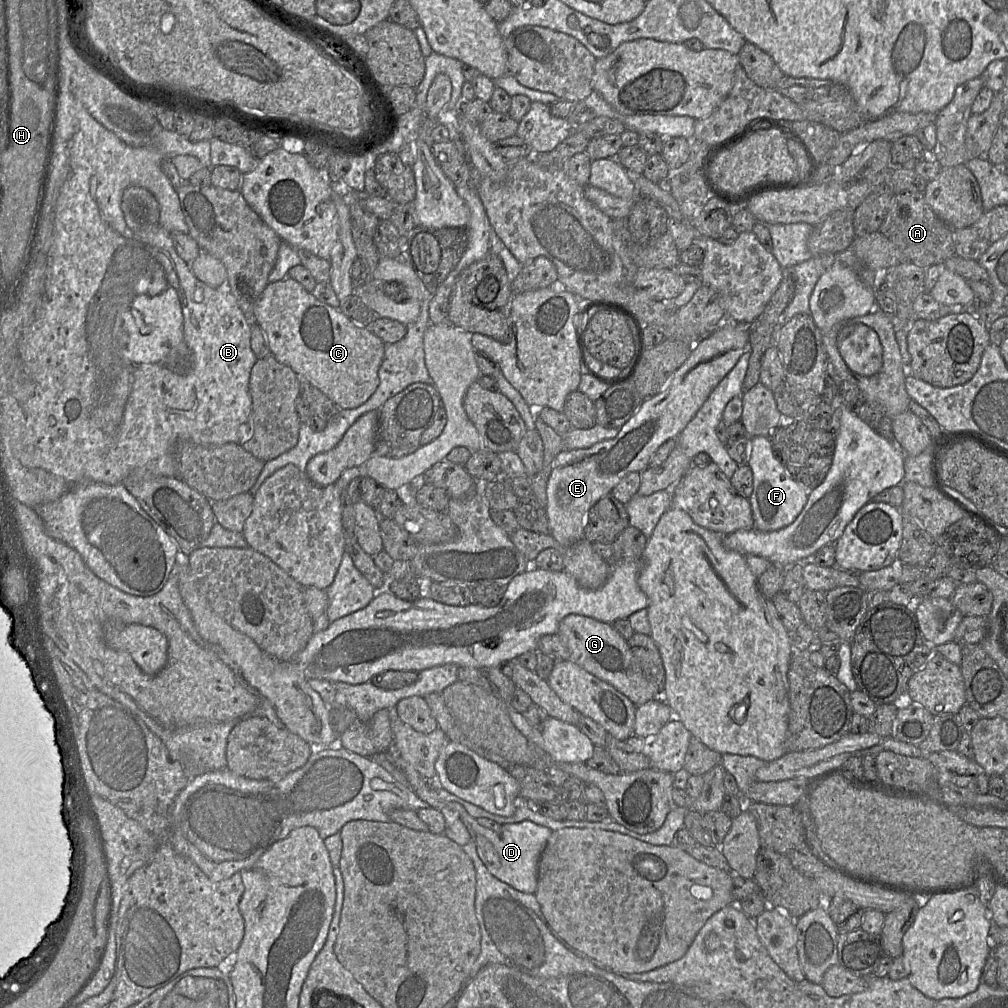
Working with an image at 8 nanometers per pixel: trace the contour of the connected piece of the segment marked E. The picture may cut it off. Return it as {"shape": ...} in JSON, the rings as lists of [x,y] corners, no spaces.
{"shape":[[[727,319],[711,335],[694,343],[684,364],[673,374],[668,383],[656,395],[644,399],[639,410],[620,428],[616,437],[598,442],[584,449],[562,450],[554,459],[547,481],[545,507],[549,534],[560,547],[569,546],[583,538],[584,521],[590,508],[631,472],[642,472],[658,448],[669,439],[677,439],[695,416],[712,390],[731,371],[739,358],[749,350],[748,325]]]}

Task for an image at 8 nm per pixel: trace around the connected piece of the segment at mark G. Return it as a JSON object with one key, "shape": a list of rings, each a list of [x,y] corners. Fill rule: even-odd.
{"shape":[[[569,614],[561,620],[557,635],[568,648],[570,661],[612,685],[636,706],[660,698],[657,688],[644,677],[627,640],[611,624],[578,614]]]}

